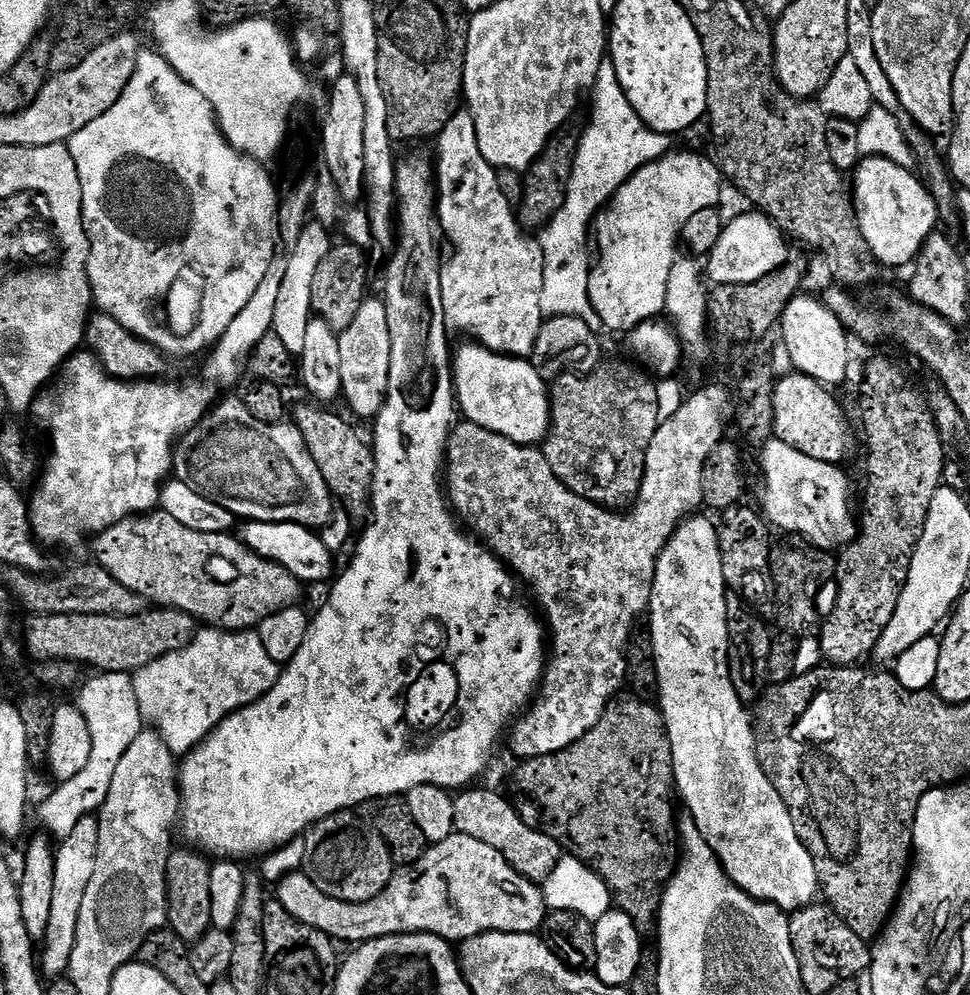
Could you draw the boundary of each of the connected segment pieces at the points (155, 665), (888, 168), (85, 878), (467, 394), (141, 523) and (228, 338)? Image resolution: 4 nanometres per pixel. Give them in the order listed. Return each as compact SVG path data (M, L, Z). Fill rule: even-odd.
M201 627L183 646L173 647L163 655L141 663L144 665L134 672L134 693L143 715L157 724L153 725L174 750L195 748L224 717L249 703L257 694L268 692L280 677L281 665L268 651L259 631L219 632L216 628L219 627Z
M868 154L854 169L854 203L860 228L868 237L873 257L881 265L904 264L915 261L920 247L937 231L936 199L928 191L928 185L908 168L895 164L895 159L884 154Z
M95 815L84 816L68 837L59 841L54 862L54 903L50 906L50 922L42 941L42 968L45 973L53 972L56 978L63 977L69 971L74 954L74 942L78 938L78 916L82 910L82 898L86 898L86 886L90 886L90 877L94 874L94 862L98 862L98 826Z
M483 343L464 344L454 352L454 392L458 397L458 408L465 412L467 419L485 424L492 432L501 432L504 436L513 437L521 442L540 442L547 437L552 423L552 405L550 388L540 377L540 372L528 360L519 360L519 355L499 356L499 351L485 346Z
M160 511L129 515L109 524L95 537L95 559L122 584L129 584L132 588L149 588L160 599L157 601L161 605L190 611L204 622L220 622L216 620L228 620L231 616L236 620L259 622L268 613L301 599L302 581L299 575L276 559L261 554L239 535L236 537L224 532L228 530L207 532L204 528L191 528L178 517Z
M277 254L270 262L270 267L266 269L266 274L262 277L262 282L258 282L258 290L254 290L254 298L242 306L242 314L230 322L230 326L219 333L216 345L212 348L212 353L208 356L208 365L204 372L212 380L218 383L232 384L240 376L240 371L244 368L244 363L250 360L250 353L256 348L258 342L262 340L265 333L273 329L274 306L278 302L278 293L282 287L282 281L286 274L287 255Z

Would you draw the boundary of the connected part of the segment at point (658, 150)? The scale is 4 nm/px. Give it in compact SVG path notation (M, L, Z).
M610 56L599 67L592 95L595 98L592 116L579 137L575 166L563 202L538 238L543 250L543 292L548 298L560 294L583 297L587 293L592 265L592 225L597 214L637 169L659 159L670 148L669 137L649 127L625 95Z

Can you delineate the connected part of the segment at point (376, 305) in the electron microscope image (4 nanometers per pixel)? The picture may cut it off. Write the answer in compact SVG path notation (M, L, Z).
M365 299L364 304L354 314L354 320L339 333L342 350L342 370L340 383L342 392L348 395L357 417L372 418L384 405L384 393L388 391L392 347L390 346L390 322L383 299Z

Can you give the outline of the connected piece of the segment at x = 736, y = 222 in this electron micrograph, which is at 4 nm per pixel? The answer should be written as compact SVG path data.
M752 211L756 212L744 212L733 220L729 219L718 242L714 242L714 246L707 253L706 272L712 284L725 284L730 280L738 282L757 280L758 277L772 272L789 255L790 249L784 241L783 234L780 233L779 226L770 217L763 216L760 213L763 211Z

